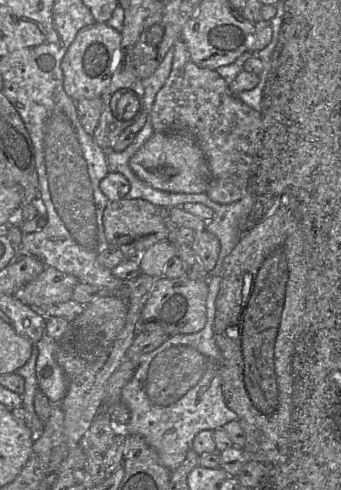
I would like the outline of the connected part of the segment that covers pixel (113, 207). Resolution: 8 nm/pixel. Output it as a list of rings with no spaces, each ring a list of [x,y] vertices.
[[[142,199],[109,201],[103,212],[103,226],[108,243],[116,246],[126,260],[137,259],[152,245],[165,241],[168,237],[160,208]]]

